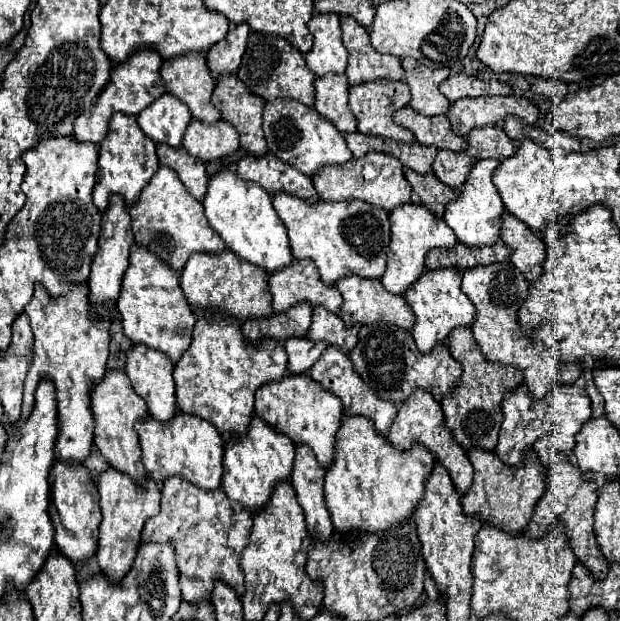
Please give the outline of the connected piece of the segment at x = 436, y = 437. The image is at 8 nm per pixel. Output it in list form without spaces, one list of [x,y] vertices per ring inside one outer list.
[[[417,390],[411,398],[407,398],[403,402],[403,406],[399,408],[397,418],[395,418],[395,422],[393,422],[393,426],[391,426],[389,434],[387,434],[387,440],[395,448],[399,448],[403,452],[411,450],[415,444],[425,446],[435,456],[435,460],[447,468],[447,472],[449,472],[449,476],[451,476],[451,480],[453,480],[453,484],[455,484],[455,488],[457,488],[459,494],[467,494],[467,488],[471,488],[471,482],[473,482],[473,466],[471,466],[471,462],[467,458],[467,452],[461,450],[459,444],[455,444],[453,436],[445,428],[441,404],[429,392]]]

